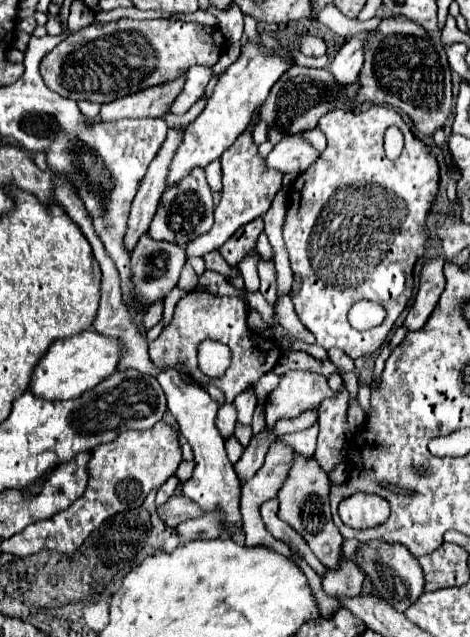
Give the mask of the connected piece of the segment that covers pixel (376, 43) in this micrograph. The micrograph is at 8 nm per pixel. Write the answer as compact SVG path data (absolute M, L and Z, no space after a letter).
M386 18L378 26L378 32L380 32L378 36L372 36L366 42L366 60L364 60L360 78L358 78L362 92L358 94L358 100L354 100L354 104L372 102L372 104L398 108L412 118L412 122L418 126L418 130L424 136L434 136L436 130L446 126L446 120L450 118L452 108L454 108L450 66L448 66L446 52L444 52L440 40L432 38L422 26L418 26L410 20L398 20L398 18Z

